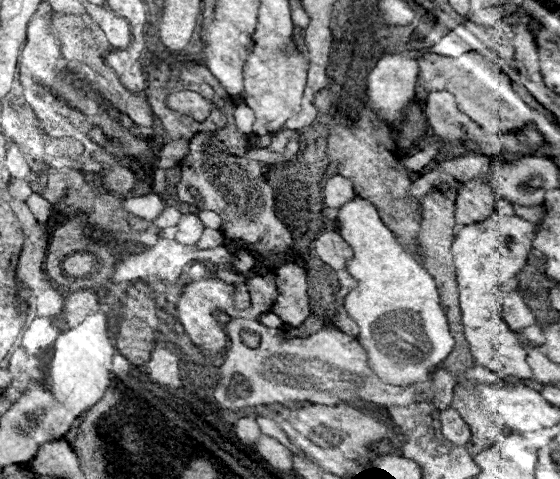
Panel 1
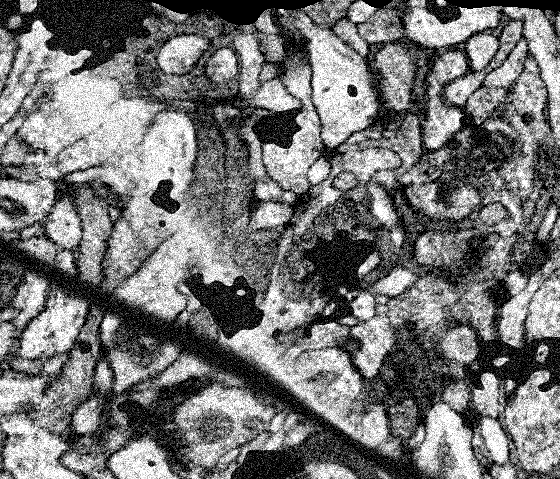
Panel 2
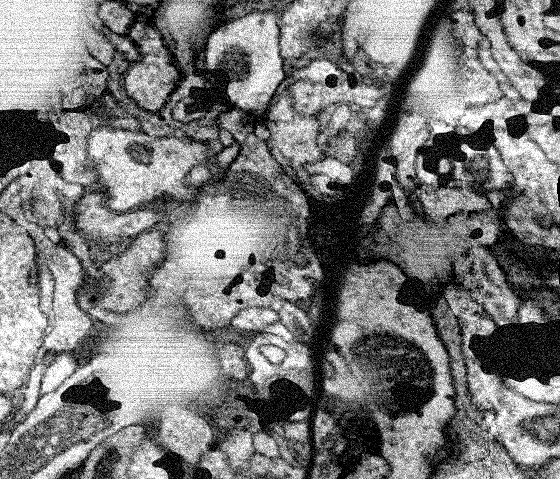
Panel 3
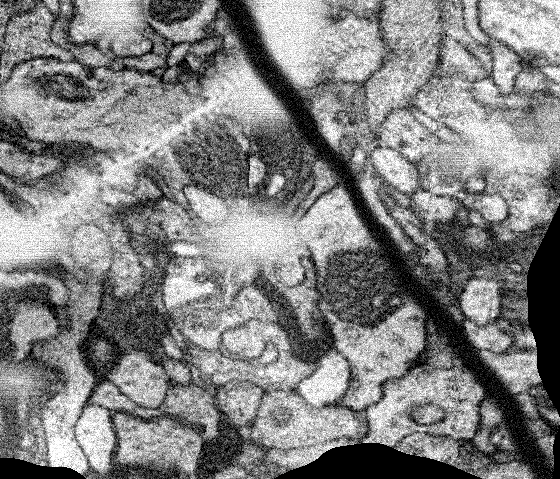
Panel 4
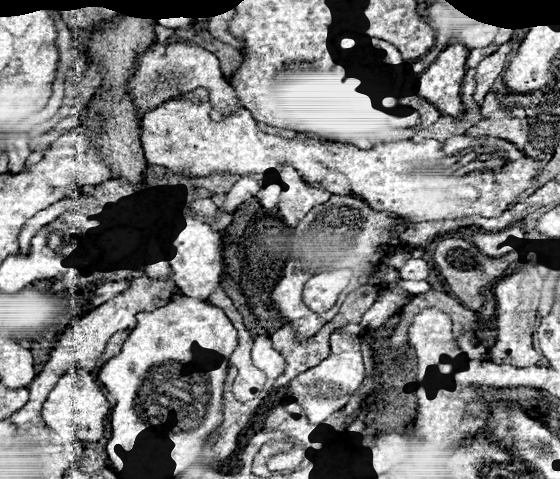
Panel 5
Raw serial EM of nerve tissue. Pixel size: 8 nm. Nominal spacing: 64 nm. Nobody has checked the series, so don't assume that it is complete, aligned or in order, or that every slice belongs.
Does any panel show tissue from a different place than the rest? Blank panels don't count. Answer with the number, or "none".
none

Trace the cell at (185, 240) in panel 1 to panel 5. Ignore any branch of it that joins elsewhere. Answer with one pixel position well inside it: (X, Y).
(418, 270)

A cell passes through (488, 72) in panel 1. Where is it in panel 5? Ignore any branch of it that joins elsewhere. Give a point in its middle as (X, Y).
(396, 177)

